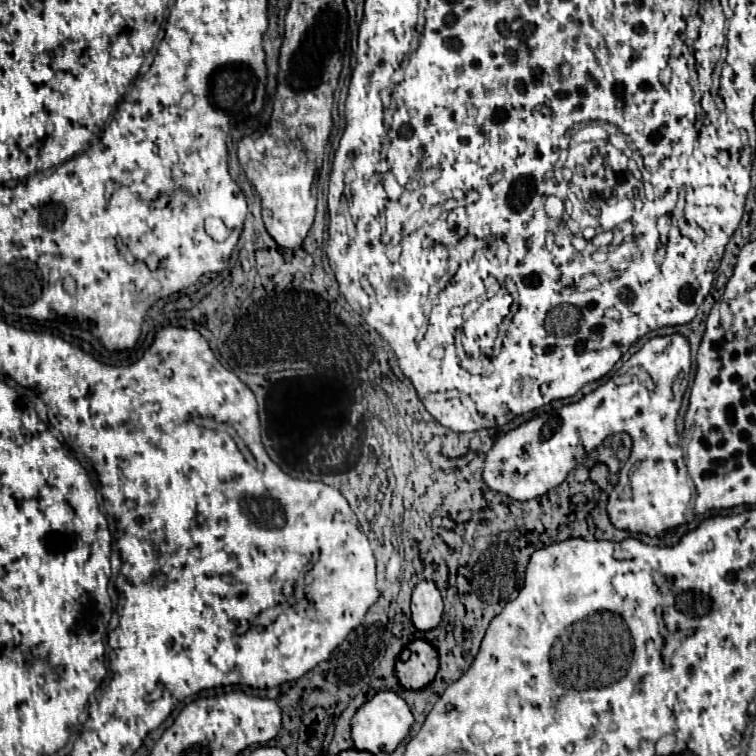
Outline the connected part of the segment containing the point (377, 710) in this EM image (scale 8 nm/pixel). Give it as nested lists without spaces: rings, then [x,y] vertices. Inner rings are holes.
[[[379,691],[371,701],[361,705],[353,717],[351,729],[353,729],[355,749],[369,751],[373,755],[377,755],[381,751],[391,753],[409,735],[411,727],[413,727],[413,715],[411,715],[409,705],[393,691]]]

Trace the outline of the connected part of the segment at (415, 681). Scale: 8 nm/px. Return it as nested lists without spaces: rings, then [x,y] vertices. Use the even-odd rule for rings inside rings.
[[[417,639],[409,645],[409,651],[409,661],[397,661],[397,677],[405,689],[423,689],[435,679],[439,669],[437,649],[429,641]]]

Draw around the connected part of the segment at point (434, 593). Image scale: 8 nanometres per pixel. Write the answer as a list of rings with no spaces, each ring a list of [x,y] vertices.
[[[419,581],[415,585],[411,599],[411,613],[413,613],[413,625],[419,631],[435,629],[441,623],[443,599],[433,581]]]

